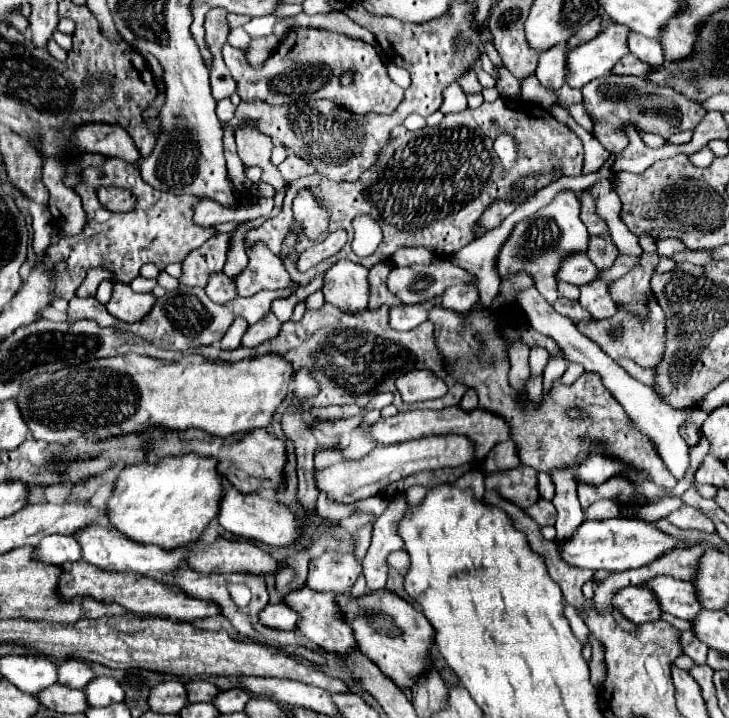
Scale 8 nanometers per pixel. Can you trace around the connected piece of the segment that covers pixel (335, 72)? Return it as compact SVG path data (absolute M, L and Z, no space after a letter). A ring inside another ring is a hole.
M313 27L291 29L261 69L251 67L245 61L245 51L231 47L229 43L223 45L223 57L225 65L237 81L237 93L243 101L259 99L269 105L287 105L331 99L339 107L357 115L391 113L403 101L403 89L389 79L387 69L377 55L377 49L361 39L353 39L337 31ZM343 71L353 73L353 85L343 87L339 83Z

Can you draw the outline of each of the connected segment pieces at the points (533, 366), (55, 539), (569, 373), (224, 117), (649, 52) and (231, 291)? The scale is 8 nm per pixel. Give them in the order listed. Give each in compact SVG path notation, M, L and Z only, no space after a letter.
M533 345L533 347L531 347L529 366L533 375L539 375L539 373L543 373L543 369L545 369L545 363L547 363L547 357L549 357L549 351L547 351L545 347L539 347L539 345Z
M49 535L35 547L35 559L51 565L79 561L79 543L69 535Z
M570 362L565 373L561 377L561 382L566 385L574 383L585 372L583 366L579 363Z
M229 98L222 99L217 102L216 114L218 119L225 123L225 121L229 121L235 115L235 105L229 101Z
M629 33L627 47L629 47L631 55L635 55L639 61L643 61L647 65L663 63L663 49L659 47L657 39L647 39L639 33Z
M213 273L213 275L209 277L209 283L207 283L205 291L207 291L207 295L209 295L215 303L225 303L225 301L237 297L235 287L233 287L233 281L227 279L223 273L217 273L217 275Z

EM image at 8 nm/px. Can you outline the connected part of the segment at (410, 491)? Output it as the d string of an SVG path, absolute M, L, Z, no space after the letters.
M412 486L404 491L405 498L409 505L420 505L422 500L424 499L427 488L422 486Z

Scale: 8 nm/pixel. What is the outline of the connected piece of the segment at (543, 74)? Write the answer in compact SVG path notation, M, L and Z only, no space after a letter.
M561 47L545 51L539 55L539 65L535 75L541 79L545 87L559 89L565 83L565 53Z

